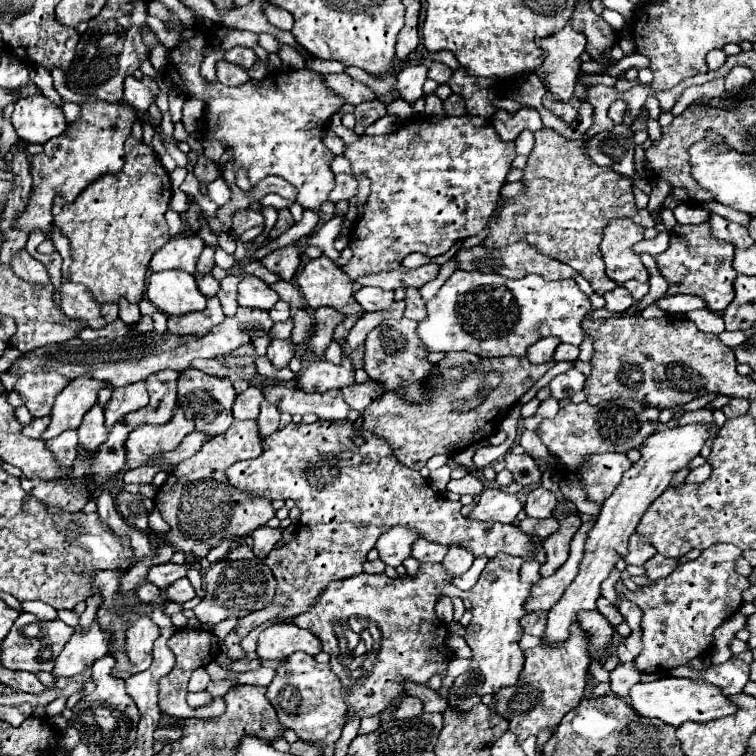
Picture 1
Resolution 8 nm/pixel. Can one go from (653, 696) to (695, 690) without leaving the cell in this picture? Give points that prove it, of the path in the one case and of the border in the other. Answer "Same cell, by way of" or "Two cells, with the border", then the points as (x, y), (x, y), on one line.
Same cell, by way of (674, 697)

